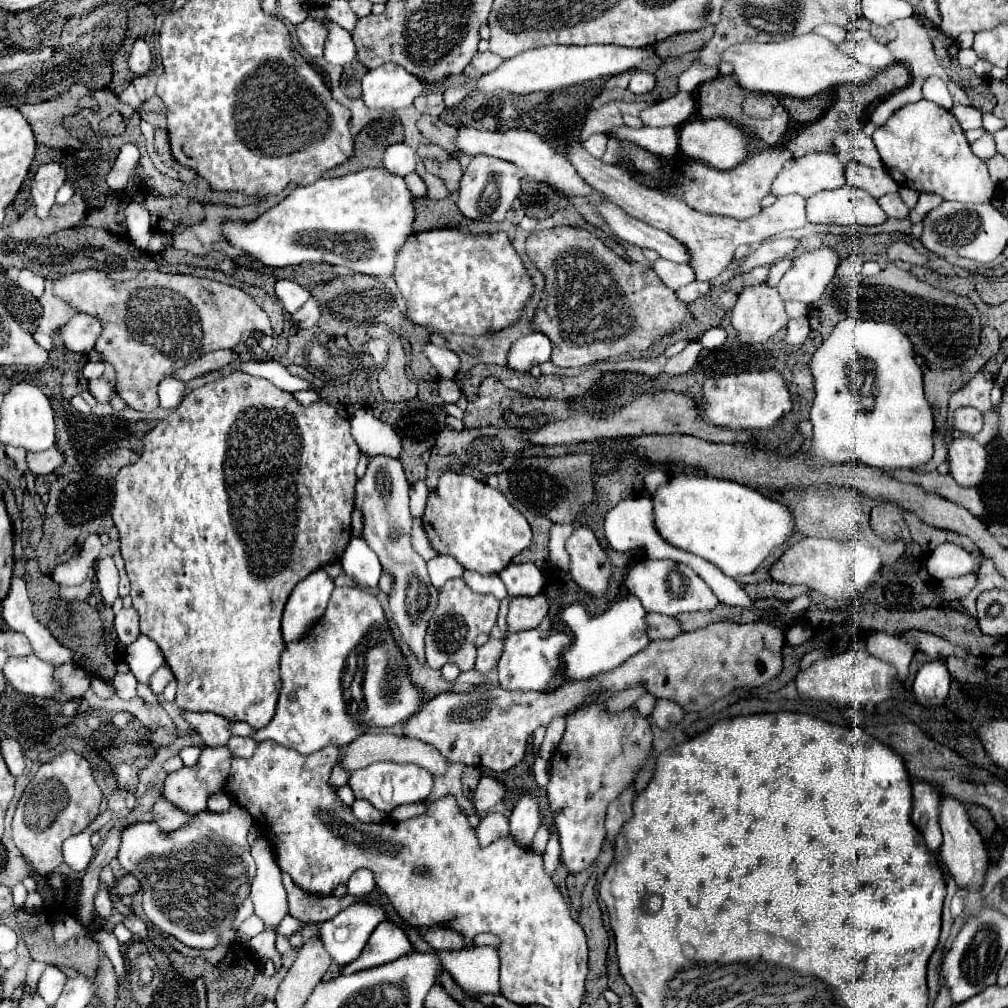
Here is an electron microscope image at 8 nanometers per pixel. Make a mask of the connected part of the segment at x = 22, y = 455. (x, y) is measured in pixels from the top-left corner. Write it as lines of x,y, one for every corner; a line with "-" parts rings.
8,446
8,448
6,448
6,454
8,454
10,460
14,460
14,464
16,464
16,468
20,470
20,472
26,472
26,470
28,470
28,468
26,468
26,450

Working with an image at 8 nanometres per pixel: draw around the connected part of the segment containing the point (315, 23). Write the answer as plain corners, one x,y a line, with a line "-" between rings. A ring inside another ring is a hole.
308,16
302,24
296,26
296,36
298,36
298,42
302,44
302,48
312,58
320,58
322,50
324,50
324,42
328,38
328,28
324,22

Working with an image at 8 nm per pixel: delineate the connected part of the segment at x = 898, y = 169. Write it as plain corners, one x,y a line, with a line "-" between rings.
928,100
898,108
884,126
876,128
872,142
888,170
888,174
904,188
916,192
932,192
944,200
990,202
996,184
990,178
986,162
976,158
960,128
956,116

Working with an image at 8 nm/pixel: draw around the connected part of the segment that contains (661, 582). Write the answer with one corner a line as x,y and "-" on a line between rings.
646,558
630,564
626,574
626,588
630,594
638,596
646,612
658,612
668,616
678,616
682,612
712,610
718,604
718,598
708,588
708,584
686,564
674,560
650,560

